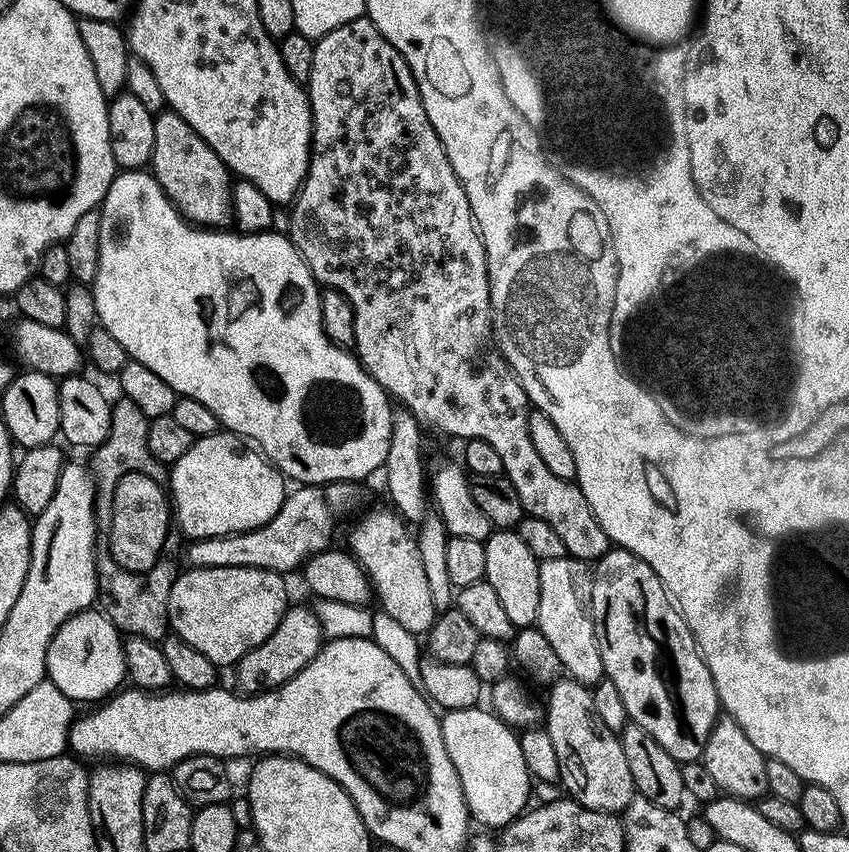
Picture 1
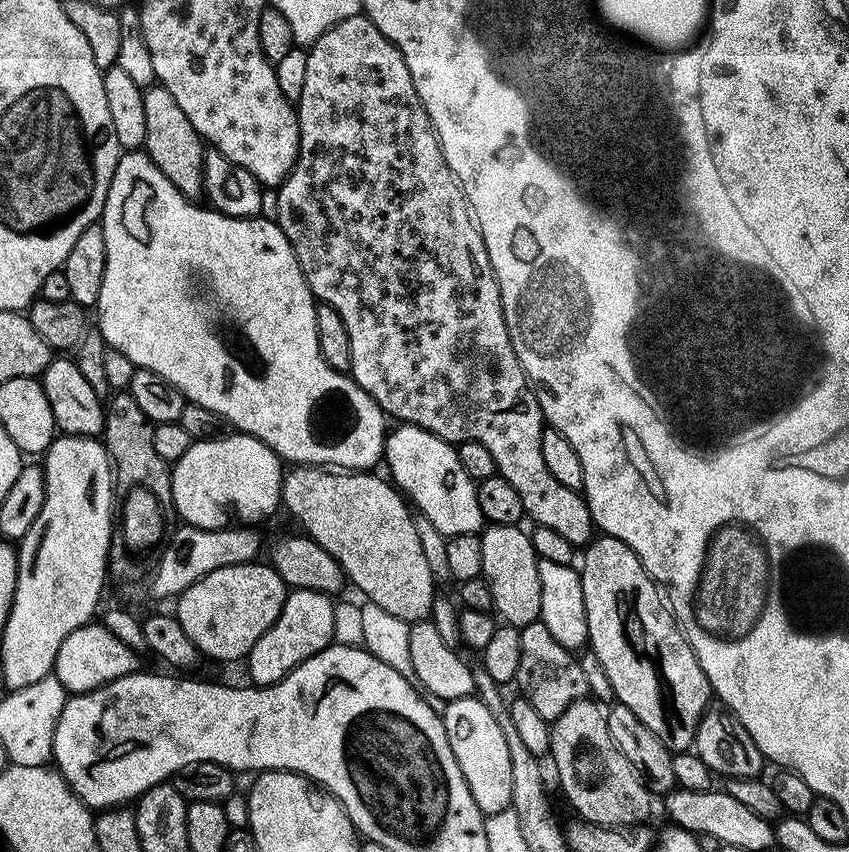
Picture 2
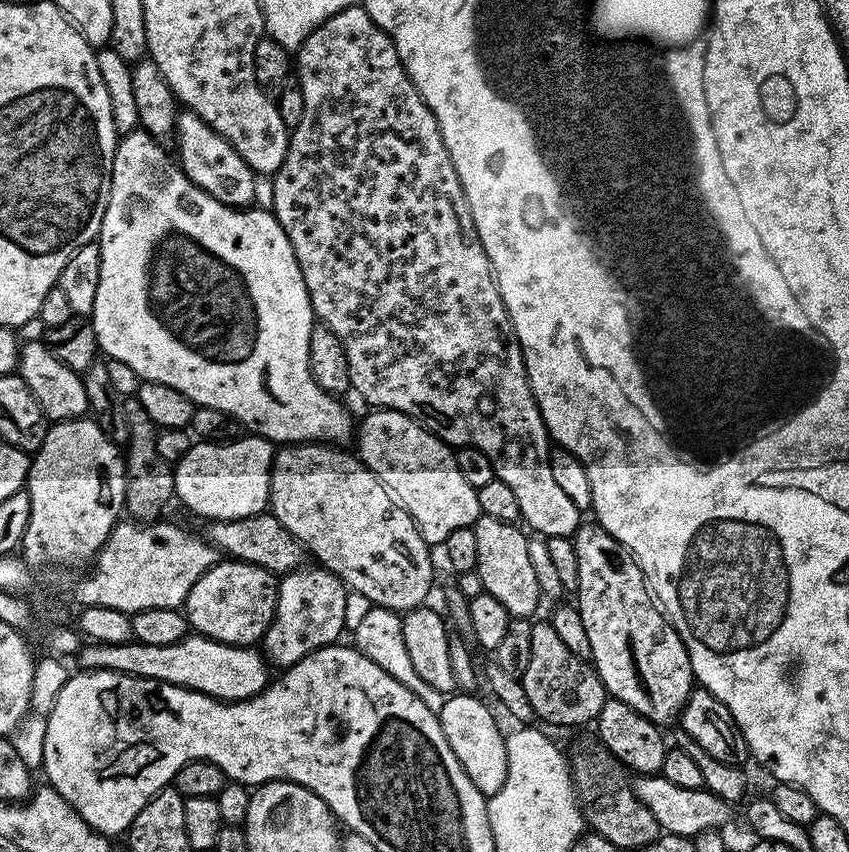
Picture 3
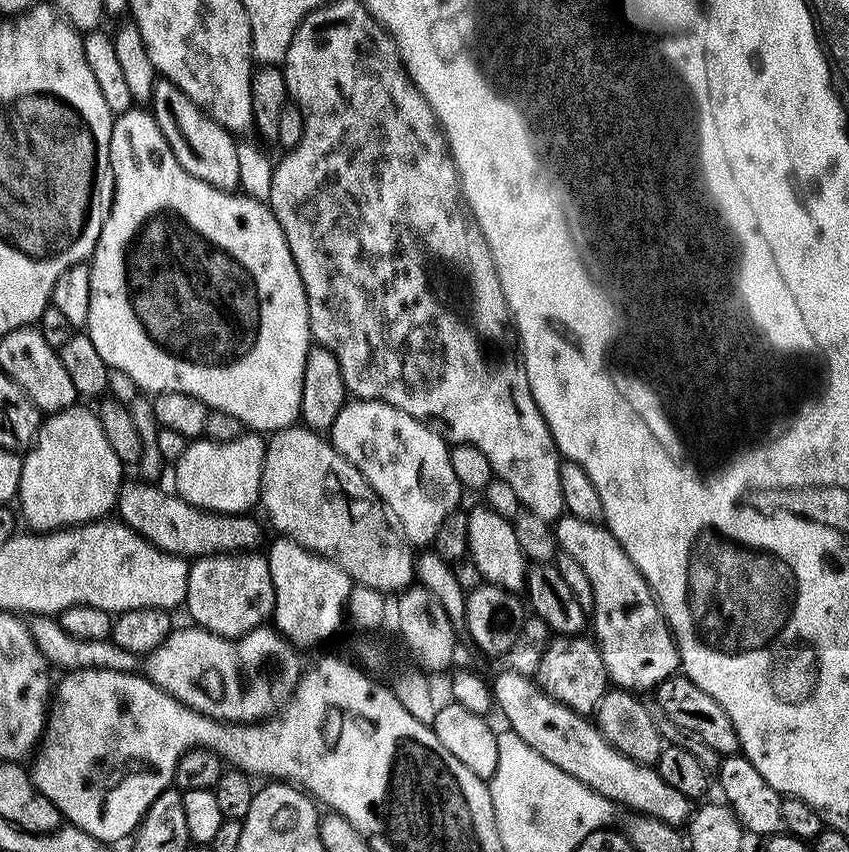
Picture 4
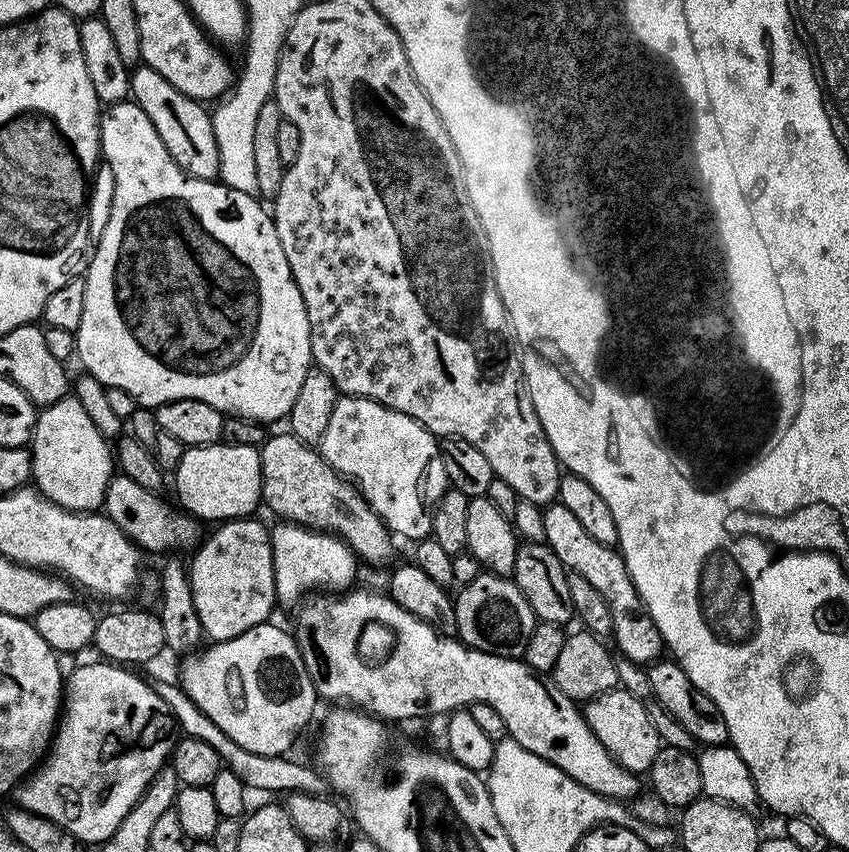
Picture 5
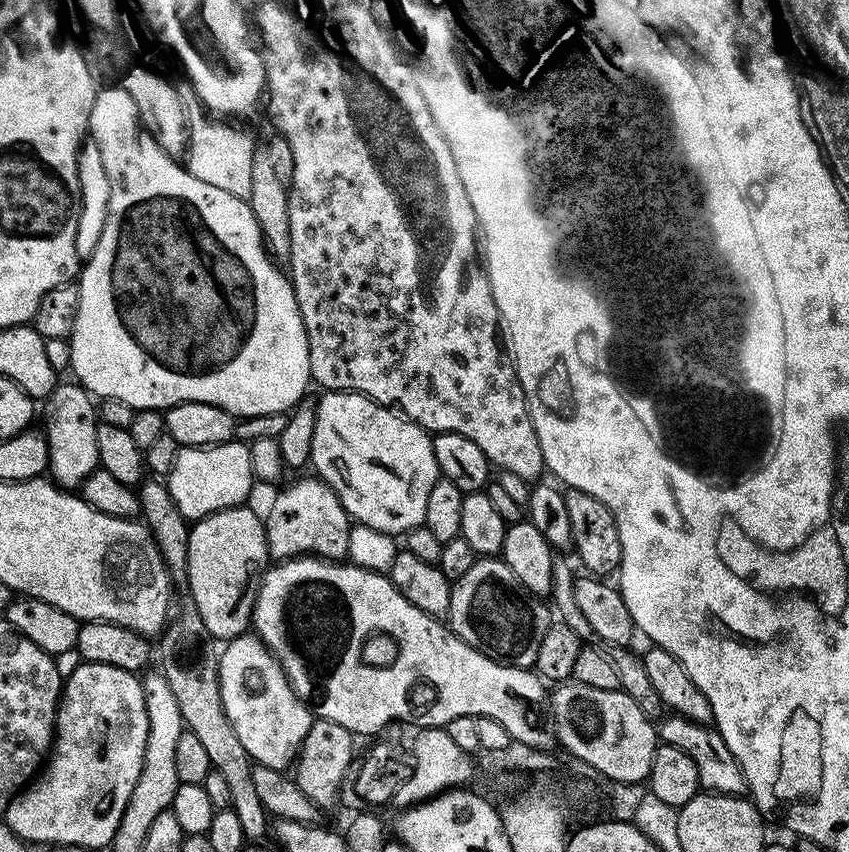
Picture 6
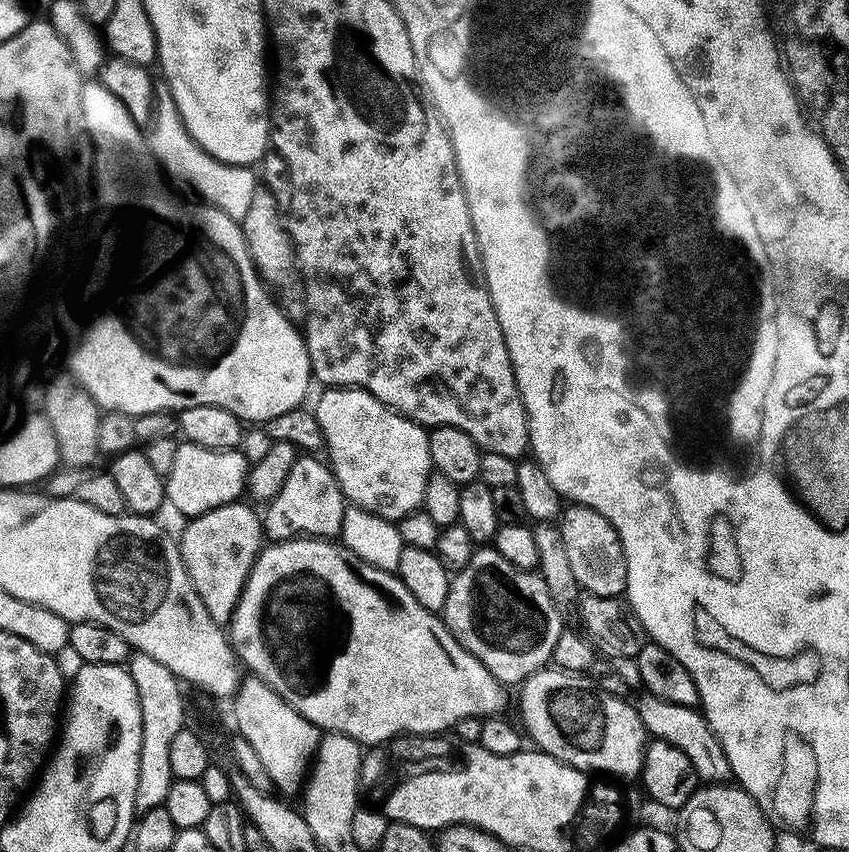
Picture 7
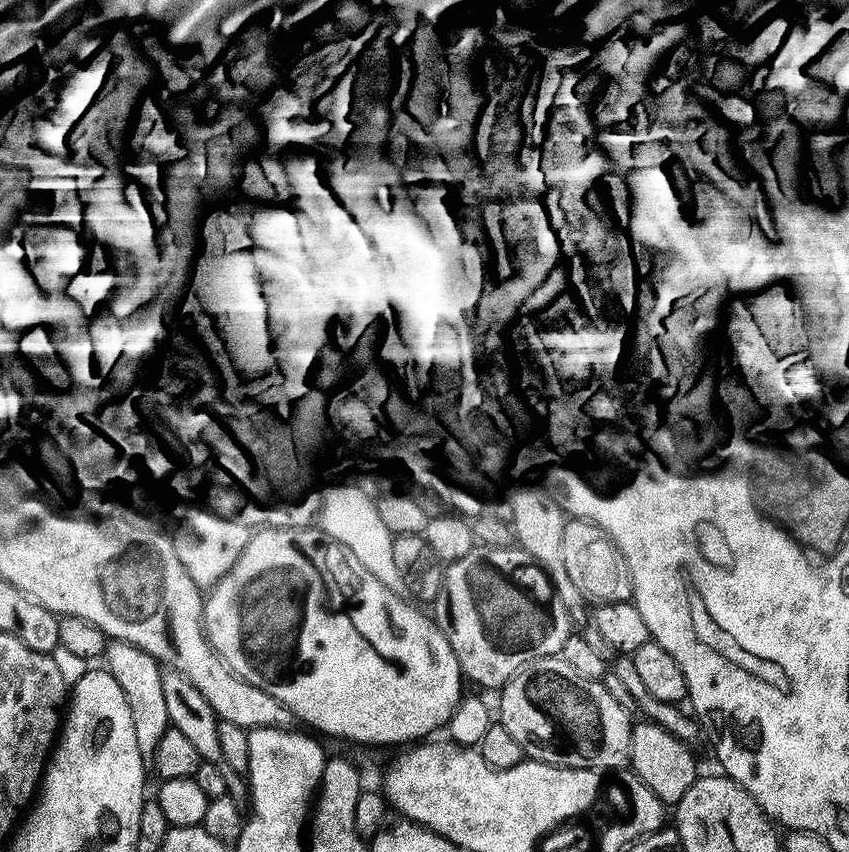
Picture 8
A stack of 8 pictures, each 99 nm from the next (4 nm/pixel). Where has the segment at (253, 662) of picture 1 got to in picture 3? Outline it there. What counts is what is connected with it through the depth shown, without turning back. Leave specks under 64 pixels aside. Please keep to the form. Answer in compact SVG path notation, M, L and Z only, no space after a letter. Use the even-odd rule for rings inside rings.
M301 566L287 572L279 577L276 585L274 618L262 641L262 655L276 670L294 666L311 652L335 645L348 616L349 589L333 572L319 566L308 567Z

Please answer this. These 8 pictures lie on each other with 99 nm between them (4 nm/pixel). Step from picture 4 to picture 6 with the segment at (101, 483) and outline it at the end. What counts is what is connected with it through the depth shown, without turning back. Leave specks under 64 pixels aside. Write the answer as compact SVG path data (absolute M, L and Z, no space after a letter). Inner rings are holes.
M57 383L52 395L47 397L48 409L44 412L45 424L42 427L42 435L48 442L47 471L51 479L65 490L75 489L75 484L76 487L83 485L84 479L96 471L100 463L98 438L94 431L98 423L98 412L93 397L79 383L71 383Z

